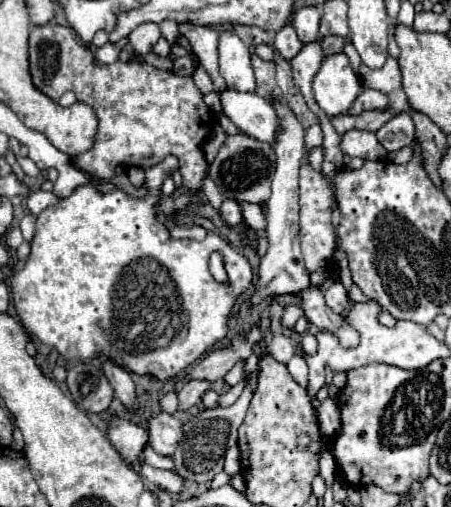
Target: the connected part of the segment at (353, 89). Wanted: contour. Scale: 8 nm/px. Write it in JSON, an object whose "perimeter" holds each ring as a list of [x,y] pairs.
{"perimeter":[[[346,53],[324,57],[312,81],[312,91],[316,103],[328,117],[346,113],[350,109],[350,105],[362,91],[362,83],[354,73]]]}

